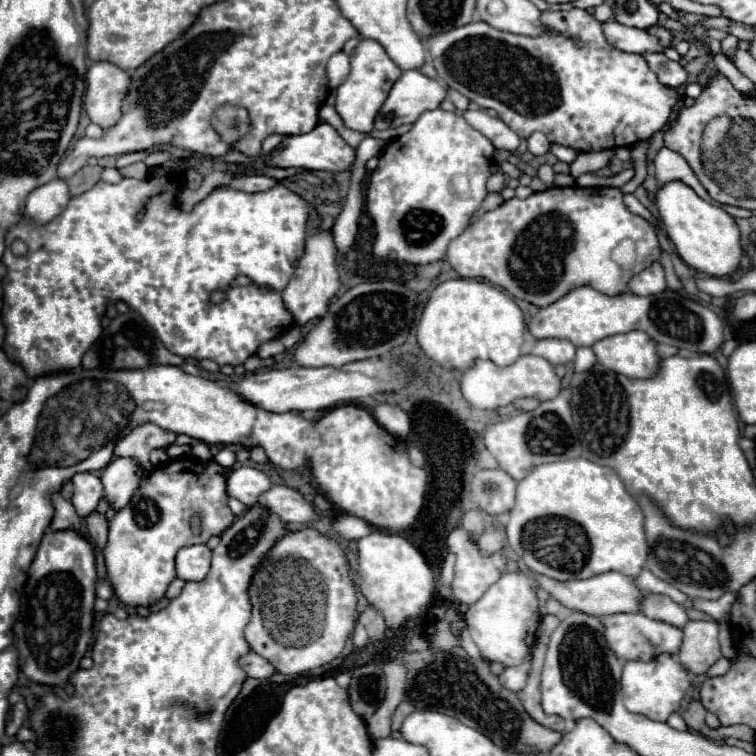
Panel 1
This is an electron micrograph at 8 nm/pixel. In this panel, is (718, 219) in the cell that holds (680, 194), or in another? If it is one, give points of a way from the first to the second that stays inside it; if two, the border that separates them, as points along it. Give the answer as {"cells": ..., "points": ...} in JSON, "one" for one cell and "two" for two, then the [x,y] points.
{"cells":"one","points":[[699,206]]}

